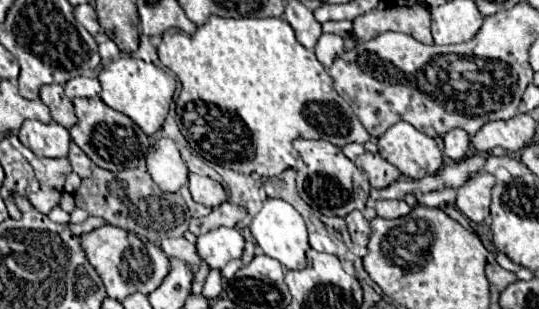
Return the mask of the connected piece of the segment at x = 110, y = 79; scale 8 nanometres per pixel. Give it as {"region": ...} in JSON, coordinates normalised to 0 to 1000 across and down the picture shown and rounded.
{"region":[[[208,129],[182,146],[182,168],[187,188],[187,239],[184,239],[184,265],[187,265],[187,324],[206,343],[210,356],[239,375],[258,414],[265,414],[265,427],[273,427],[276,440],[284,440],[306,395],[306,375],[314,362],[314,337],[325,298],[325,252],[314,246],[306,227],[299,227],[299,214],[291,214],[288,201],[269,201],[265,188],[258,188],[258,155],[236,188],[217,191],[215,142]]]}

